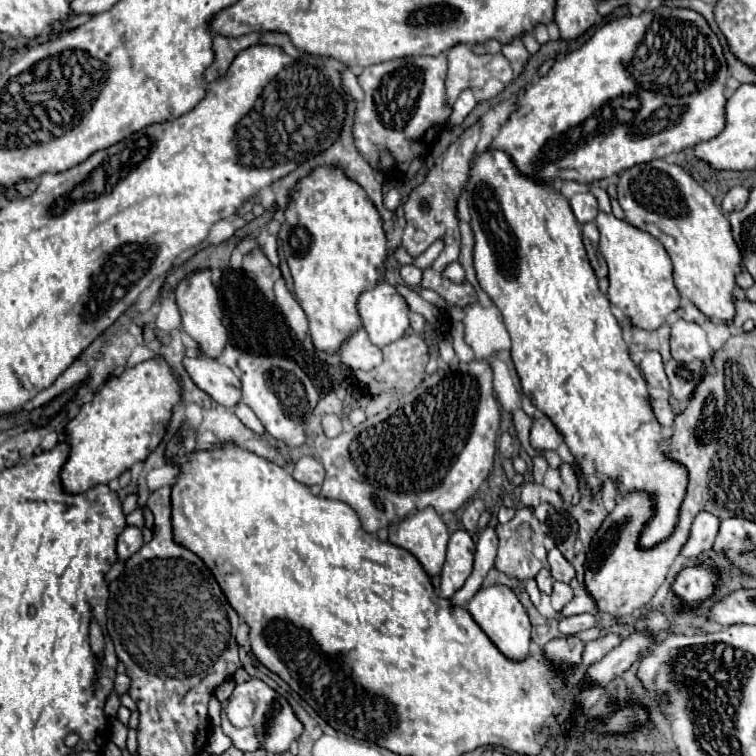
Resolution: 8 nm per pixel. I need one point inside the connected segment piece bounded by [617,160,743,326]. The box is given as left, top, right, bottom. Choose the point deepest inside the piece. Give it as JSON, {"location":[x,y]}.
{"location":[661,199]}

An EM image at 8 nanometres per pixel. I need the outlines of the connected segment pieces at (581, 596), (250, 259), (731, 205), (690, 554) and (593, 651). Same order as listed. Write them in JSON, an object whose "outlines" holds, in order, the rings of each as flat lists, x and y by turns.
{"outlines":[[[577,588,573,600,561,610,561,616,563,616,563,618,573,616,573,614,595,614,593,600,589,598,589,594,587,594,583,588]],[[253,250,253,252,249,252,247,256,243,256,241,268,255,278,255,282,257,282,259,290,263,292,263,296,265,296,271,304,275,304,273,284,275,284,277,278,281,278,279,268,271,266,271,262,263,256,261,250]],[[735,186,735,188,731,188,731,190,725,194,721,208,723,208,725,214,731,214,731,212,735,212,735,210,743,210,747,198,749,198,749,190,745,190,745,188,741,188,741,186]],[[705,510,699,512,697,518,693,520,689,540,685,542,681,554,687,558,697,558,701,552,711,550,715,536,719,532,719,524,721,524,721,520,715,514,705,512]],[[607,634,593,642,587,642,583,648,583,666,591,666,591,664,599,662,609,650,617,648,619,644,621,644,621,638,615,634]]]}

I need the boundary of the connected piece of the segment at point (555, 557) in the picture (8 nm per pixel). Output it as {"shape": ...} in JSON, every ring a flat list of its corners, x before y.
{"shape":[[551,548,551,550,549,550,547,562,549,562,549,568,551,568,551,576,553,576,555,580,571,582,571,578,575,578,573,566,563,558,563,554,561,554,557,548]]}

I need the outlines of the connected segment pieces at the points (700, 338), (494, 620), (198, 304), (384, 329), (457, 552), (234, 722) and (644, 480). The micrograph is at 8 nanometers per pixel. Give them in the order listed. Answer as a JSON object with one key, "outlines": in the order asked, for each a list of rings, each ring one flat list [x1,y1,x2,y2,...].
{"outlines":[[[677,320,671,324,671,354,681,362,709,362,715,350,707,342,707,334,699,324]],[[507,586,481,588,467,604,467,610,469,610,471,618,477,622,477,626,487,634,487,638,499,648,499,652,503,656,507,656,511,660,527,658,529,644,531,644,531,624,529,624,527,612,521,606,519,598]],[[201,270,191,274,189,278,185,278,177,290,177,306,181,310,181,322,183,322,183,330,197,342,201,354,205,358,213,358,217,360,227,344,227,330,221,322,221,308,219,308,219,296,217,290,211,282,211,272,209,270]],[[379,282,375,288,359,296,359,316,369,340,375,346,387,346,401,338,409,328,409,304,387,282]],[[457,530,451,534,447,546,447,560,441,572,441,598,451,598,465,584,473,568,473,552,475,542,467,534,467,530]],[[251,678,243,684,237,684,233,694,223,702,221,708,221,728,233,740,233,746,239,750,265,750,267,754,287,752,291,742,303,734,303,724,295,716,287,698,269,688,263,680]],[[501,150,483,152,483,154,477,154,473,158,469,180,467,180,467,194,469,194,471,226,473,226,473,232,475,232,475,270,477,270,477,280,479,280,481,288,489,294,489,298,501,310,501,314,505,318,505,326,507,326,507,332,509,332,511,344,513,344,511,346,511,358,513,358,515,370,519,374,523,394,533,402,535,408,539,408,547,418,551,418,551,422,555,424,555,428,563,436,569,452,575,456,575,462,577,462,577,466,579,466,579,470,581,470,581,474,585,478,585,484,587,484,587,488,593,494,597,494,603,488,605,482,617,482,619,484,617,486,617,498,621,498,627,492,635,492,635,490,649,494,649,498,653,500,653,516,643,526,637,544,643,550,655,548,657,544,667,540,673,534,675,526,677,526,679,508,681,508,681,502,685,498,689,474,687,474,687,468,683,464,679,464,677,460,669,458,667,452,661,450,661,442,663,442,661,424,657,422,657,418,655,418,655,414,651,410,651,404,649,404,651,396,649,396,647,384,645,384,645,380,641,376,639,366,629,356,629,348,627,348,627,344,623,340,621,326,615,320,615,316,611,314,611,302,607,300,607,296,597,286,597,276,595,276,595,272,593,272,593,268,589,264,589,258,587,258,587,252,585,252,585,246,583,246,583,240,581,240,581,226,575,220,575,214,573,214,569,202,557,190,553,190,553,186,537,184,531,178,521,178,521,174,517,174,517,170,513,170,513,162,509,162,509,156,501,154]]]}

